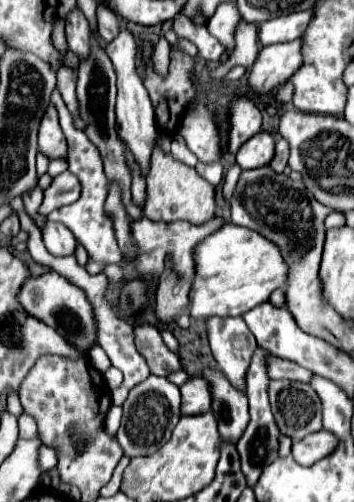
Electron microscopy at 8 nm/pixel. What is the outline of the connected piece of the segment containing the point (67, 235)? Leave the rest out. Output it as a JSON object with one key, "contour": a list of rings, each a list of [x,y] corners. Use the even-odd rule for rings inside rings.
{"contour":[[[47,223],[43,229],[43,241],[49,253],[53,255],[75,255],[77,239],[73,233],[61,223]]]}

